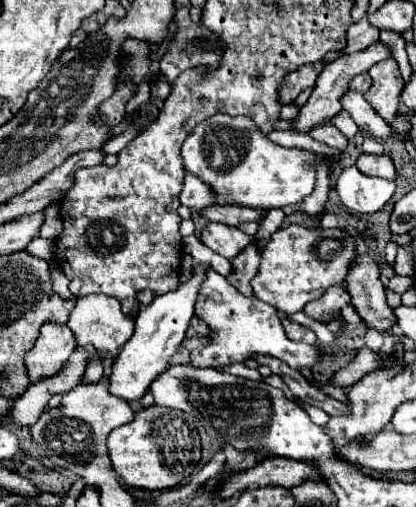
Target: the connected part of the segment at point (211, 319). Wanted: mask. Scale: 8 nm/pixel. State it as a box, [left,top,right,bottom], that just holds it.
[189,269,319,371]

